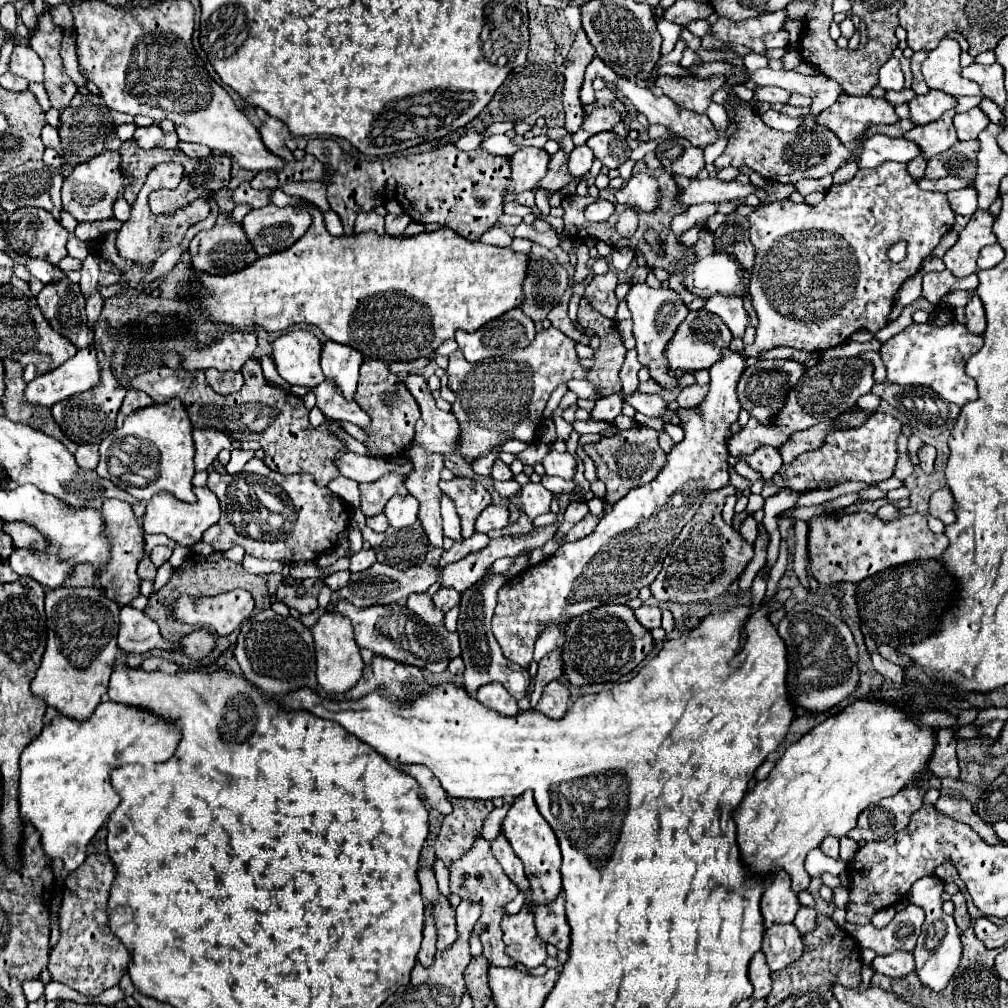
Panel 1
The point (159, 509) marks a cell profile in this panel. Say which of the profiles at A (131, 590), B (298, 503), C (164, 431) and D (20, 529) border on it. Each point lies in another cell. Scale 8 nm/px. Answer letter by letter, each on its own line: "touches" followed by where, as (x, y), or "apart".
A: touches (142, 527)
B: touches (219, 507)
C: touches (175, 496)
D: apart

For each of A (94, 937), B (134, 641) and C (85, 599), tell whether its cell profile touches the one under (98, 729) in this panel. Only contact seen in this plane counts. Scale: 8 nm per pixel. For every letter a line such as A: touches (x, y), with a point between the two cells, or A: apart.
A: touches (74, 870)
B: apart
C: touches (80, 719)

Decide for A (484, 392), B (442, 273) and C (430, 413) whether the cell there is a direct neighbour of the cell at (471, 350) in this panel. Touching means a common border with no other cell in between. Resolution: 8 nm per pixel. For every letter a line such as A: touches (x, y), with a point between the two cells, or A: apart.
A: touches (494, 357)
B: touches (485, 322)
C: apart

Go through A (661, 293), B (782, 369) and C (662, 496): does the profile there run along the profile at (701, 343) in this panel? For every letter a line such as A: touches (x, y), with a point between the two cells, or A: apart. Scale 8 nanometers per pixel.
A: touches (667, 344)
B: apart
C: touches (719, 356)

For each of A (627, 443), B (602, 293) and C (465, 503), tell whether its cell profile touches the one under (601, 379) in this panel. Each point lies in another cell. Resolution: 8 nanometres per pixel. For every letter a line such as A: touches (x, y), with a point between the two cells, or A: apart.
A: apart
B: touches (597, 310)
C: apart

